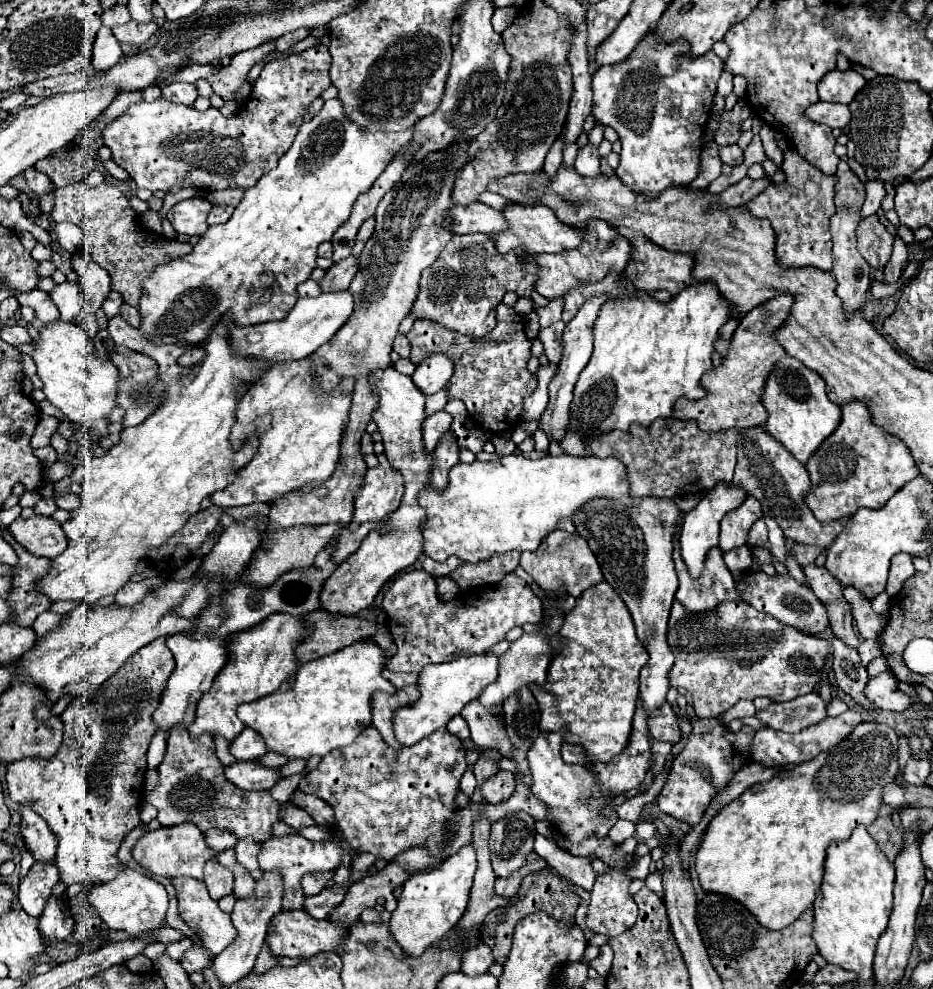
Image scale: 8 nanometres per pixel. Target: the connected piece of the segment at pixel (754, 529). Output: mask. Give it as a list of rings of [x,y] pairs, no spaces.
[[[761,518],[751,526],[747,544],[749,546],[765,546],[765,548],[769,548],[769,542],[767,542],[767,526],[765,526],[765,522]]]

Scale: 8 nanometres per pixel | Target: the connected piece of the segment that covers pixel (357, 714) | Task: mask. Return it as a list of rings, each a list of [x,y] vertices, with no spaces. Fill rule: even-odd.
[[[359,640],[329,656],[297,668],[291,688],[281,688],[251,704],[241,704],[237,716],[245,726],[257,730],[267,748],[289,758],[325,756],[335,748],[351,744],[361,730],[371,726],[371,696],[375,692],[395,694],[397,688],[383,678],[387,652],[371,640]]]

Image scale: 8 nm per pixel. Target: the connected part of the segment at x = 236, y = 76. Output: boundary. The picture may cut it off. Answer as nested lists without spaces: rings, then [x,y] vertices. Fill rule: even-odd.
[[[269,42],[269,44],[263,44],[263,46],[257,46],[253,50],[247,50],[247,52],[241,52],[241,54],[235,54],[231,58],[231,62],[227,66],[211,66],[211,64],[191,64],[187,66],[185,70],[181,70],[179,74],[175,74],[175,78],[169,78],[165,82],[171,84],[175,80],[183,80],[183,82],[197,82],[199,78],[205,78],[213,92],[219,94],[223,100],[235,100],[235,90],[245,82],[245,74],[257,64],[261,62],[263,56],[275,52],[275,42]]]

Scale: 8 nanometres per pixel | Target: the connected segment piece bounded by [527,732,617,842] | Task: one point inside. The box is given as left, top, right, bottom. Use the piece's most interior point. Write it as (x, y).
(570, 792)

